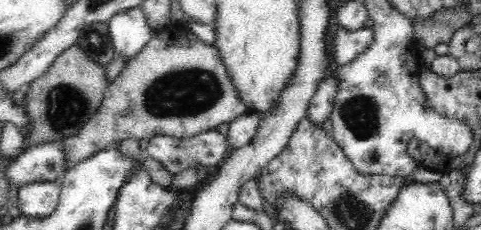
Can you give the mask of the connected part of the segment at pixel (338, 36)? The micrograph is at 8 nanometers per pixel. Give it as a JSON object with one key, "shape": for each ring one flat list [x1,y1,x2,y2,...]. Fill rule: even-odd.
{"shape":[[339,26,333,35,333,56,332,60,337,67,351,63,357,55,361,55,368,49,374,40,372,28,361,28,357,31,347,31]]}

